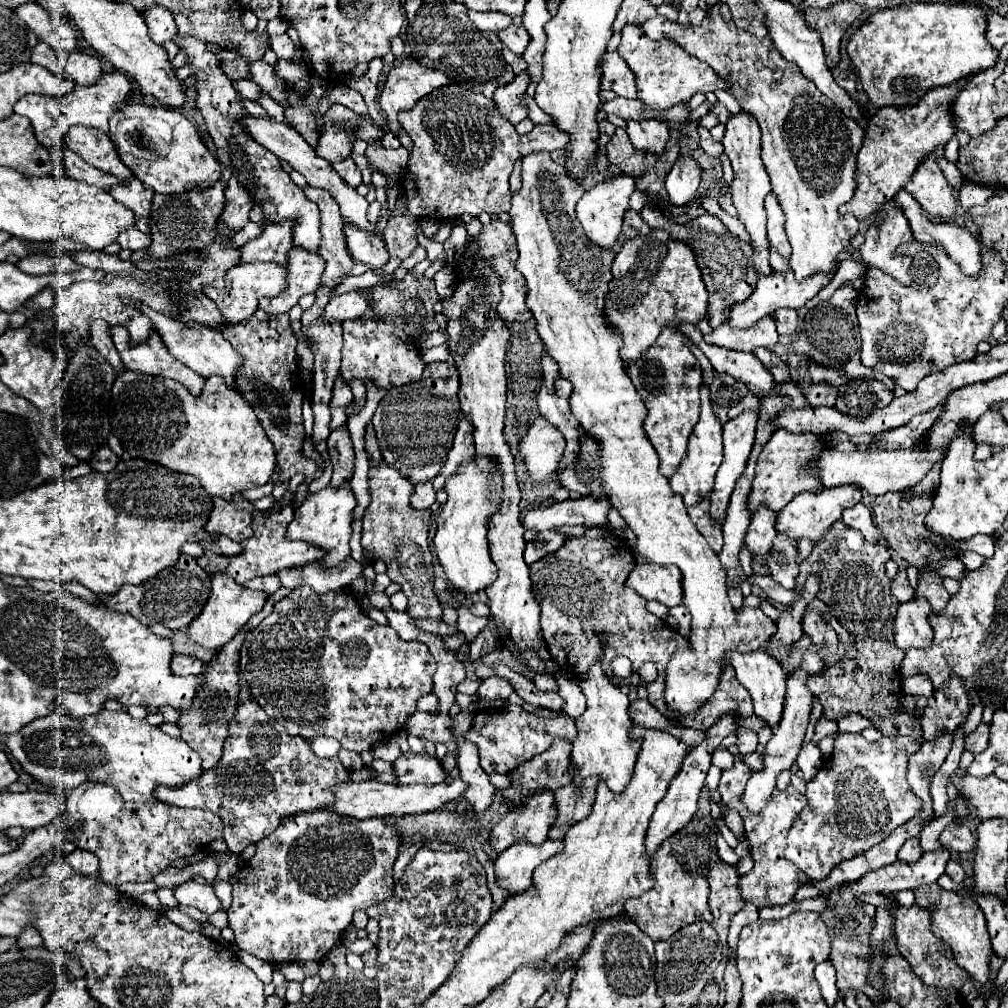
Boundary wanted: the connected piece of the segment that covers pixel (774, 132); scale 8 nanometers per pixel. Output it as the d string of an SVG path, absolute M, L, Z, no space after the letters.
M717 2L709 10L701 22L701 26L683 27L677 22L670 22L665 17L657 15L655 18L649 19L649 22L643 23L641 29L652 40L662 40L663 38L675 40L677 44L681 44L685 48L687 54L707 62L723 80L729 82L729 90L737 98L741 108L745 112L755 114L755 118L761 126L761 134L763 134L761 158L769 172L773 194L777 196L777 200L785 212L785 218L787 218L785 228L787 228L787 236L789 236L789 242L793 248L793 254L789 258L793 274L797 280L809 278L813 274L833 276L839 268L837 256L841 252L847 252L851 238L859 234L857 218L853 218L853 216L839 218L837 208L841 204L849 202L849 198L853 196L853 190L855 190L855 156L857 156L863 136L865 136L863 128L853 118L847 118L837 106L833 106L833 102L829 98L825 98L813 86L813 82L809 82L801 74L801 70L793 62L781 58L781 54L777 54L777 48L773 48L773 42L769 42L769 36L757 38L745 30L739 30L731 20L729 6L723 2Z

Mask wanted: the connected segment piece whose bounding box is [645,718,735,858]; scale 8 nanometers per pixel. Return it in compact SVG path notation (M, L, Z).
M721 718L721 722L717 722L715 726L711 726L711 728L707 730L705 740L703 740L699 746L695 746L695 748L685 756L681 770L679 770L679 772L675 774L675 778L671 780L667 794L665 794L663 800L657 804L655 814L653 814L651 822L649 822L647 836L645 836L645 854L647 854L647 858L651 858L651 856L657 852L657 848L659 848L671 834L675 834L677 830L681 830L681 828L685 828L685 826L689 824L689 820L691 820L693 814L697 812L697 800L699 800L699 792L701 792L701 788L703 788L703 784L705 784L707 770L709 770L709 766L711 766L711 754L713 754L713 750L721 744L721 740L723 740L727 734L731 734L731 732L735 732L735 718Z

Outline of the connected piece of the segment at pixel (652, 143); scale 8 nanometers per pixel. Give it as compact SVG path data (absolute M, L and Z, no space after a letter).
M627 120L627 134L637 150L661 156L669 138L669 126L661 120Z

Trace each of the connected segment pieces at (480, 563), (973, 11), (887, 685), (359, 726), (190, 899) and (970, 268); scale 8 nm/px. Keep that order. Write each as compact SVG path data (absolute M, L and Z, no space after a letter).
M487 458L471 460L469 464L461 466L455 476L451 476L445 484L449 494L447 502L443 504L437 516L437 534L433 538L437 558L453 584L451 596L453 604L463 604L465 596L477 594L485 590L485 586L497 580L497 566L493 564L489 550L487 550L487 518L491 518L501 502L501 474L495 462Z
M905 4L903 22L901 8L871 14L849 38L847 54L859 74L863 90L875 106L915 106L927 90L993 66L999 54L985 40L985 26L985 14L975 4Z
M865 638L859 642L859 658L843 656L839 662L825 666L823 672L811 674L807 678L807 688L821 698L825 714L833 714L833 718L845 716L849 712L859 712L861 716L873 718L885 736L921 736L921 726L915 716L897 714L893 718L893 710L901 698L899 664L903 656L905 652L897 650L895 644L883 638Z
M301 586L297 590L293 590L287 598L279 600L273 606L273 612L255 628L247 634L243 646L241 646L241 678L249 684L253 698L259 702L259 706L275 720L279 722L289 734L293 736L301 736L305 740L317 738L317 736L331 736L335 740L339 740L341 748L345 750L353 750L353 752L363 752L363 750L371 750L375 742L381 742L389 736L393 736L395 730L403 728L407 718L415 712L415 702L419 696L433 692L433 674L435 674L435 662L433 656L429 654L427 646L421 642L405 642L399 638L399 634L389 626L389 624L377 624L371 618L367 618L359 608L355 598L351 598L349 594L341 594L341 592L327 592L327 594L315 594L313 588L309 586Z
M187 880L187 882L179 884L173 890L173 894L175 894L175 898L177 898L179 904L183 904L183 906L195 906L203 914L207 914L207 916L213 914L213 912L217 912L221 908L221 902L215 896L211 884L199 884L195 880Z
M901 190L895 198L895 202L903 208L905 216L909 218L909 224L911 224L911 230L913 230L913 236L917 242L923 242L923 244L933 244L941 250L947 252L947 256L957 262L957 266L961 268L963 274L969 274L971 278L977 278L983 270L983 260L981 260L981 252L979 252L979 240L965 228L959 228L955 222L935 222L931 220L929 216L921 214L921 206L917 206L917 202L913 200L913 196L907 192L907 190Z

